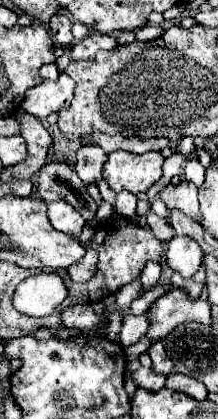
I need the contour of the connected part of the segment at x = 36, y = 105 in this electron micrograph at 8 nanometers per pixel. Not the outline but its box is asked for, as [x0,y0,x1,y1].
[20,71,74,119]

